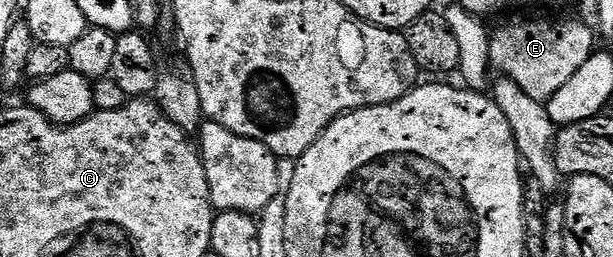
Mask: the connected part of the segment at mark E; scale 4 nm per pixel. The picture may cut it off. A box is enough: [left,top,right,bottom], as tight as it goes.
[490,20,597,102]

